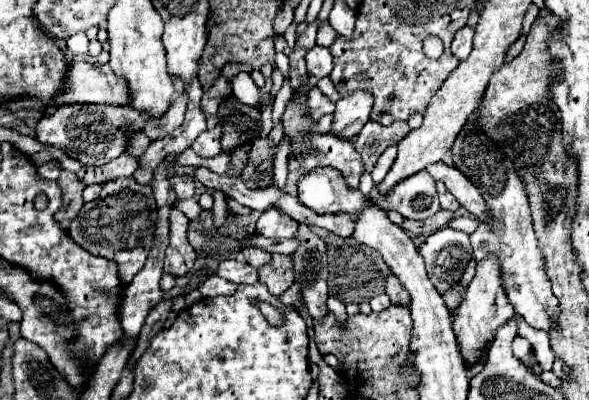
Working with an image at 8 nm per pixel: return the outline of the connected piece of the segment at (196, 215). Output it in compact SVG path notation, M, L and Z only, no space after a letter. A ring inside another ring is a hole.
M184 199L184 201L178 201L178 209L190 219L190 221L200 221L200 215L202 215L202 207L198 205L196 199Z

